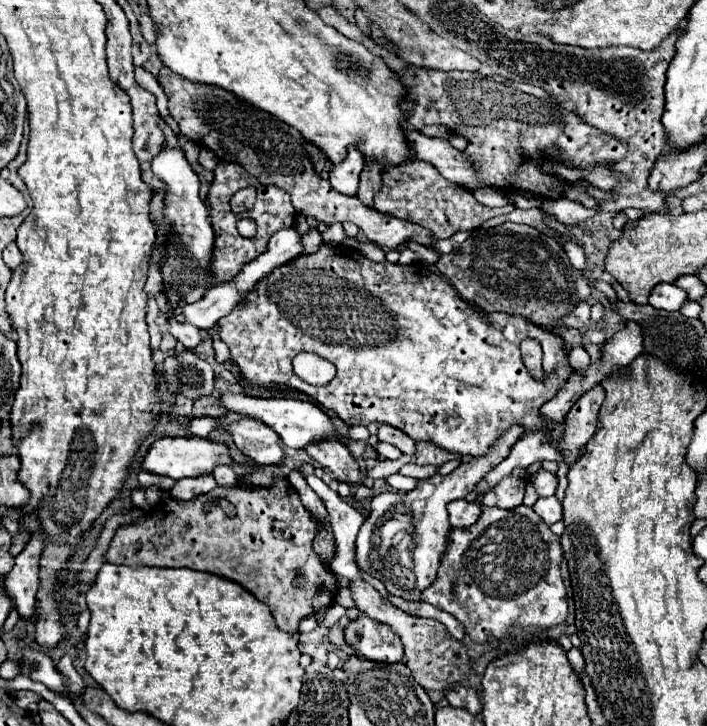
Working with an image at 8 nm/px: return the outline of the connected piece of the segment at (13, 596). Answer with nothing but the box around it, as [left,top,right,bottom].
[3,516,43,620]

